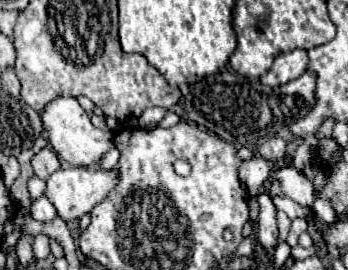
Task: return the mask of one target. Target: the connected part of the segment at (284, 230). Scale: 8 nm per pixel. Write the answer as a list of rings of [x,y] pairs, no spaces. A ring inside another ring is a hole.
[[[277,210],[276,213],[278,229],[279,229],[279,239],[278,244],[286,240],[286,237],[289,234],[292,221],[288,218],[285,212],[282,210]]]

